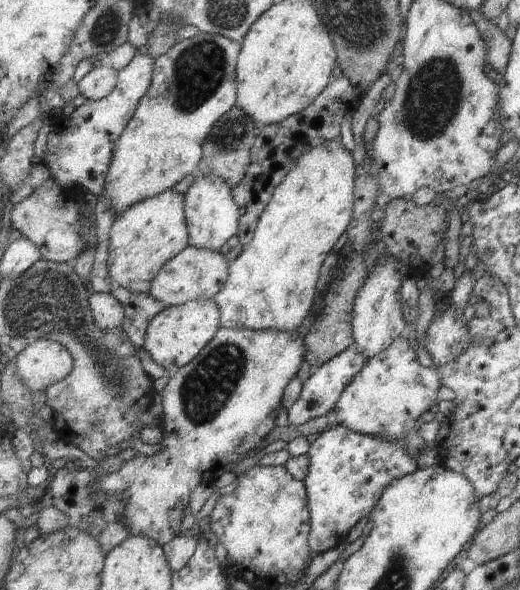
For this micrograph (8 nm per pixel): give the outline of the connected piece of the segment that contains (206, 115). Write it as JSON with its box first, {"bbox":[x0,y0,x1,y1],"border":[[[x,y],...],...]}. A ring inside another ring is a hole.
{"bbox":[101,32,240,217],"border":[[[200,32],[190,39],[177,42],[169,52],[156,60],[149,92],[140,102],[136,115],[117,141],[112,164],[107,173],[104,194],[101,195],[108,200],[115,217],[125,214],[137,203],[171,190],[185,176],[195,176],[199,173],[198,166],[203,160],[204,142],[219,119],[237,104],[240,52],[240,43],[226,36]]]}

